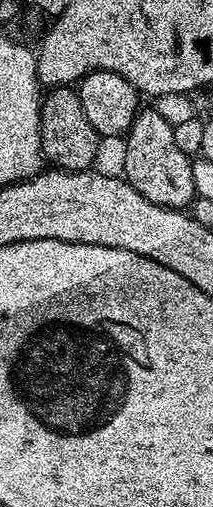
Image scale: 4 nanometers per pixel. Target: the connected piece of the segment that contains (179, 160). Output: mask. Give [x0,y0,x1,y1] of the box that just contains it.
[124,110,197,209]

